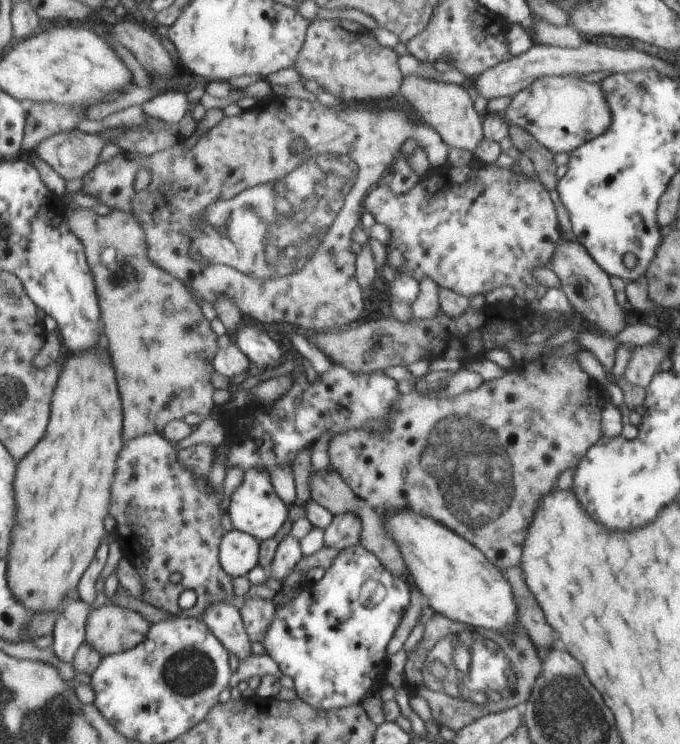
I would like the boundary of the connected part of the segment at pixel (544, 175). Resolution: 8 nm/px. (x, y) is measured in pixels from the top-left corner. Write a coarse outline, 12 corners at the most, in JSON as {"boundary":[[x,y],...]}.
{"boundary":[[509,124],[513,147],[532,163],[538,182],[549,191],[557,178],[551,152],[519,125]]}

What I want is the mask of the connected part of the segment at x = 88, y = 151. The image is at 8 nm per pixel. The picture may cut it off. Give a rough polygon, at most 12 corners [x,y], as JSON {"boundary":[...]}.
{"boundary":[[75,130],[35,151],[65,181],[85,179],[109,144]]}

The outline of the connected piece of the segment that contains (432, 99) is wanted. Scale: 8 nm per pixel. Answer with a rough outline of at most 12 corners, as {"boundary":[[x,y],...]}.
{"boundary":[[415,76],[401,101],[449,147],[473,153],[483,116],[461,85]]}

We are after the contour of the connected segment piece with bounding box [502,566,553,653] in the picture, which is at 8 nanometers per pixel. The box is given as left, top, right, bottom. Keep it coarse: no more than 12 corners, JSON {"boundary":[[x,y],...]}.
{"boundary":[[516,566],[502,572],[516,620],[533,645],[551,649],[553,632]]}

